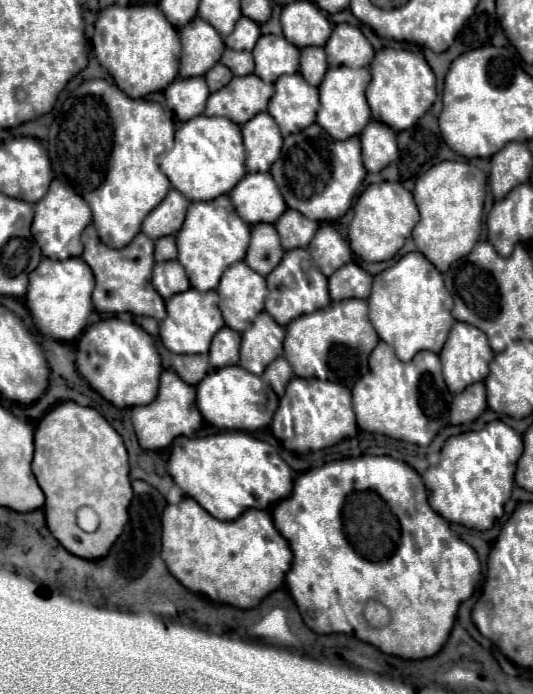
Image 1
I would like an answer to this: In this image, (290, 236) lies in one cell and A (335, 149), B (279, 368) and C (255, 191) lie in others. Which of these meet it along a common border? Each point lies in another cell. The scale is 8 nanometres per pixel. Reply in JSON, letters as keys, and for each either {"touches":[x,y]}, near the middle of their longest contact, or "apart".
{"A":{"touches":[303,214]},"B":"apart","C":{"touches":[280,216]}}

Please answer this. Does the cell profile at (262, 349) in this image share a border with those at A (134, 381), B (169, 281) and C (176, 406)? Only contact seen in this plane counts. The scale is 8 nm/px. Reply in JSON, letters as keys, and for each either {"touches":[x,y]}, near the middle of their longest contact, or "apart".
{"A":"apart","B":"apart","C":"apart"}

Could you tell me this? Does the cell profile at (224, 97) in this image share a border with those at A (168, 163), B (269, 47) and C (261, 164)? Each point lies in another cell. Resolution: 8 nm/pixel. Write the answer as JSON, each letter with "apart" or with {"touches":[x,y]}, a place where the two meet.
{"A":{"touches":[223,117]},"B":{"touches":[262,80]},"C":{"touches":[253,117]}}

